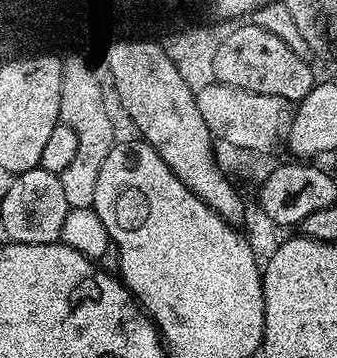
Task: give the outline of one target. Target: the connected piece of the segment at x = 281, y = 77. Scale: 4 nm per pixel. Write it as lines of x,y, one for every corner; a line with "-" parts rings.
246,23
240,29
232,28
228,38
218,48
213,60
214,80
229,87
241,87
241,91
257,91
257,95
281,95
281,99
285,99
288,103
298,103
305,99
305,95
309,95
309,91
317,83
317,76
315,77
314,71
307,64
309,64
308,58
297,55
289,44
283,42
272,31

